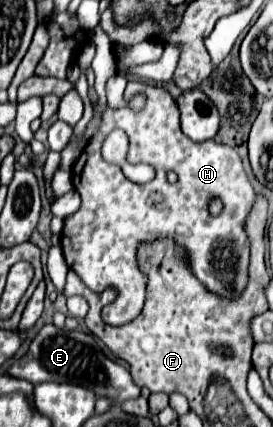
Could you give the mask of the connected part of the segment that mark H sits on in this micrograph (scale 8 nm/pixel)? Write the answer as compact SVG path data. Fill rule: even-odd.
M130 81L124 99L130 99L138 91L146 95L146 109L142 113L132 113L128 107L110 109L110 105L102 109L98 133L90 137L71 169L72 183L82 197L80 211L68 215L62 229L72 231L72 239L76 241L68 267L76 271L82 283L96 293L102 293L106 287L118 289L118 299L102 307L102 319L108 325L130 323L142 311L146 279L136 265L136 247L146 239L176 237L186 247L192 271L212 293L232 297L242 293L248 281L250 251L244 219L254 203L254 189L244 173L242 159L230 145L190 141L178 125L178 103L168 89L144 81ZM116 127L124 129L130 139L128 163L150 163L156 169L156 179L144 187L126 179L120 167L102 165L102 139ZM168 171L178 175L176 183L166 181ZM210 195L218 195L224 201L218 217L208 213L206 203Z

